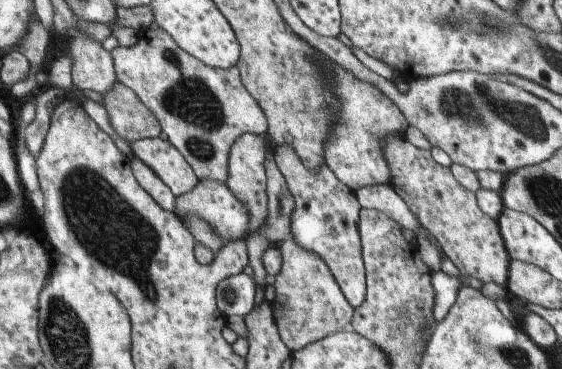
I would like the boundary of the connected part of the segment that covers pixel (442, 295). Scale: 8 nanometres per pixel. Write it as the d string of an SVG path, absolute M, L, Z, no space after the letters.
M442 271L431 272L431 287L433 288L433 318L436 321L442 320L448 312L449 306L455 301L457 286L466 283L470 286L477 286L478 282L471 277L464 277L459 274L458 279L445 275Z

